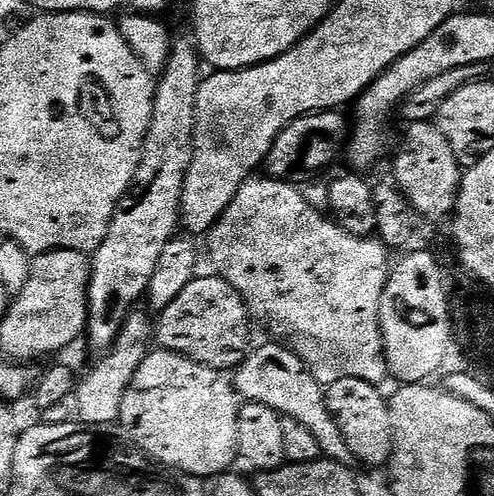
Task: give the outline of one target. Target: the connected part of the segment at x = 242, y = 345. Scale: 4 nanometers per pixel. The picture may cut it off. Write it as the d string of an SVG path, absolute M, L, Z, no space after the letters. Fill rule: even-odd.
M214 273L200 274L163 311L154 324L154 338L164 351L197 361L214 371L234 372L252 350L253 320L241 293Z

